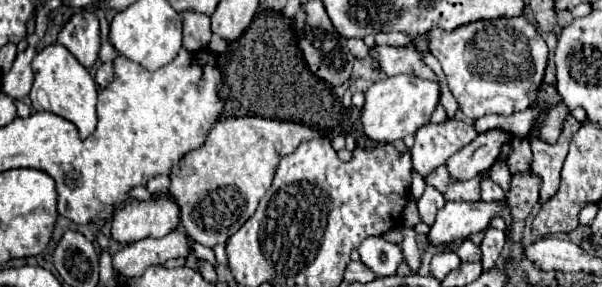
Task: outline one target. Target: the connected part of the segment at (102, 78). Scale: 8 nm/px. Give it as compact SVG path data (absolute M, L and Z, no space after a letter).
M102 64L96 72L96 88L98 90L104 90L110 82L112 82L112 64Z

